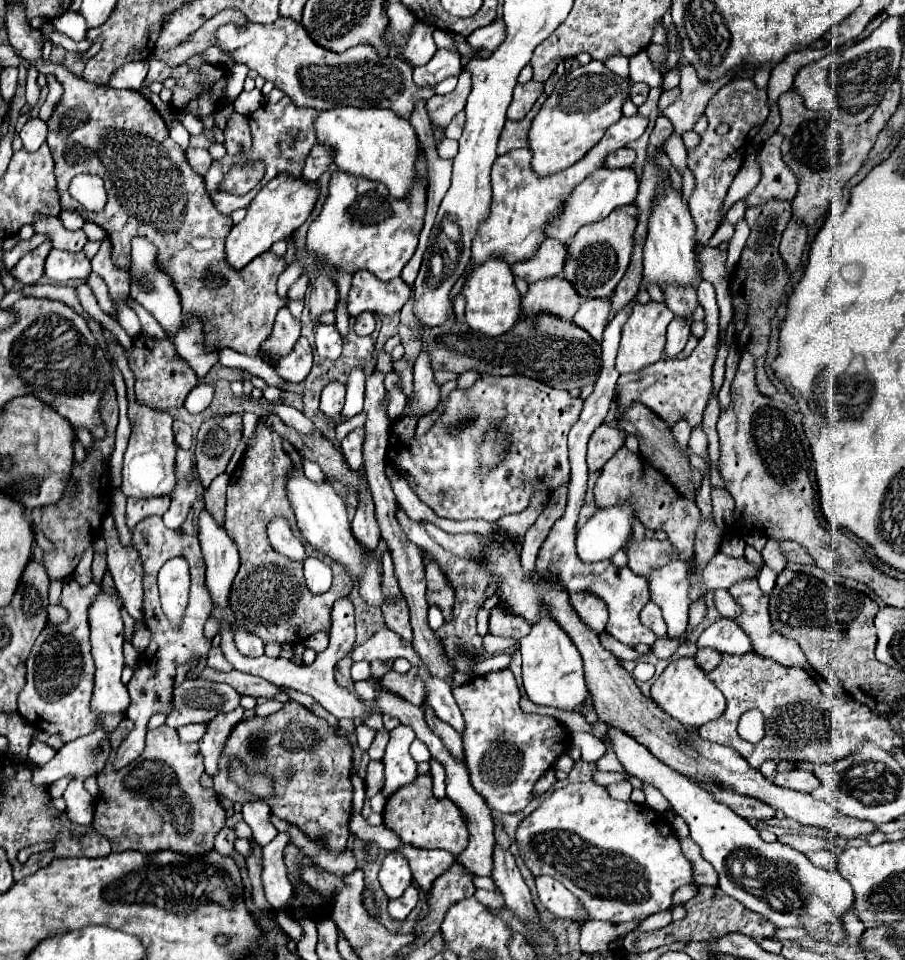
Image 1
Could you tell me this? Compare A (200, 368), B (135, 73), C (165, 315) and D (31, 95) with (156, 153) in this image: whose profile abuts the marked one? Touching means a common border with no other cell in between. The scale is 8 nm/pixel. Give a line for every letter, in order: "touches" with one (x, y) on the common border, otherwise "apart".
A: touches (202, 333)
B: touches (123, 88)
C: touches (158, 268)
D: touches (35, 66)

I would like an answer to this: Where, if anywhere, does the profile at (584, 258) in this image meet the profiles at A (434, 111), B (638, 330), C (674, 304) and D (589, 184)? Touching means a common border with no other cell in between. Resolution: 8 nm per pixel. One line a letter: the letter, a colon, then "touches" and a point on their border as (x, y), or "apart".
A: apart
B: apart
C: apart
D: touches (597, 220)

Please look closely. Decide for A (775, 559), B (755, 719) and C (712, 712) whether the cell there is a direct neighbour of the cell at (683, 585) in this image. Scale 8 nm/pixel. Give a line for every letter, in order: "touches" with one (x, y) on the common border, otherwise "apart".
A: apart
B: apart
C: apart

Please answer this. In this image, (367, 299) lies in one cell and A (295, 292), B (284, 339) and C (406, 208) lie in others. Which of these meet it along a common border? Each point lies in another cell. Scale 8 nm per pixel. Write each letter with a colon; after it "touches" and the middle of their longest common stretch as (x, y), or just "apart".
A: apart
B: apart
C: touches (375, 275)

